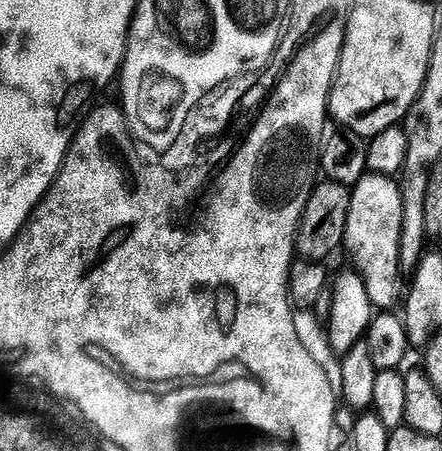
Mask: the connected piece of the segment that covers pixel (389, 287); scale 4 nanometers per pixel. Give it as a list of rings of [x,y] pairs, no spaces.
[[[367,173],[358,181],[351,189],[353,196],[351,197],[351,213],[347,213],[347,229],[345,230],[345,241],[343,244],[344,254],[349,254],[353,258],[352,266],[355,268],[357,274],[363,277],[363,281],[367,285],[367,297],[371,297],[374,308],[377,309],[393,309],[399,303],[399,295],[397,299],[397,275],[399,276],[399,264],[397,258],[399,257],[399,245],[401,244],[401,230],[403,229],[403,197],[401,196],[401,184],[396,178],[387,175],[374,175]]]

